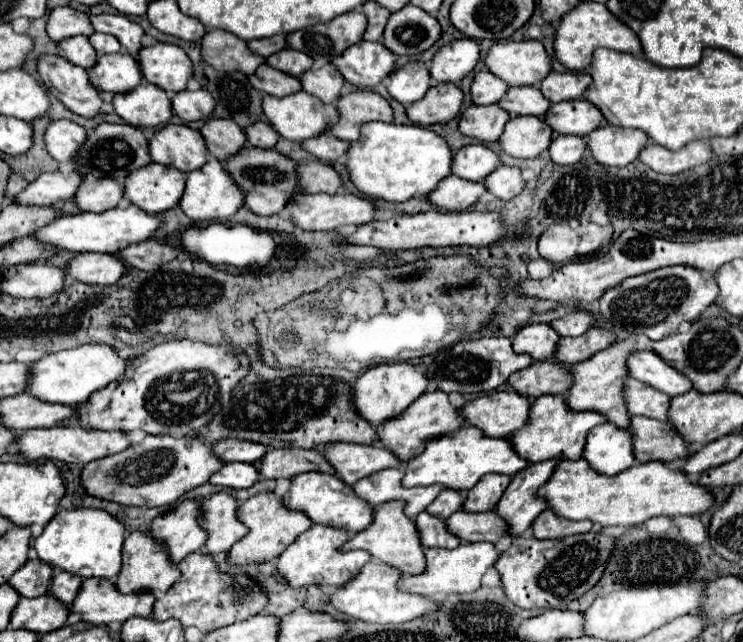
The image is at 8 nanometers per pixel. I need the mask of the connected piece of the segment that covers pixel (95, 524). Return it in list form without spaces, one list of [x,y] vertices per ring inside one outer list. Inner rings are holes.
[[[72,508],[60,510],[34,540],[34,550],[44,564],[66,570],[80,578],[114,580],[122,568],[120,550],[124,544],[124,526],[104,510]]]

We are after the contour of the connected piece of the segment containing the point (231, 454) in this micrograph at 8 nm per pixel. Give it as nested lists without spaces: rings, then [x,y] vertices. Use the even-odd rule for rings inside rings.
[[[220,440],[212,446],[212,454],[218,456],[222,462],[246,462],[246,464],[254,464],[256,460],[262,458],[262,452],[266,452],[266,448],[262,448],[262,444],[250,444],[250,442],[242,442],[242,440]]]

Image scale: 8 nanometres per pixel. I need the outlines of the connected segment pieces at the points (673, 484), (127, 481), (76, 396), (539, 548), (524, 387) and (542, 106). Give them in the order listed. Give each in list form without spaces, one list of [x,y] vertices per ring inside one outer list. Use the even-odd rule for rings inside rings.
[[[560,460],[550,476],[550,480],[538,490],[538,496],[546,500],[546,504],[550,506],[550,510],[558,516],[558,518],[566,518],[566,520],[592,520],[598,522],[602,526],[636,526],[646,522],[652,516],[682,516],[682,514],[702,514],[706,512],[714,498],[712,494],[698,486],[698,484],[690,484],[684,476],[684,472],[680,470],[670,470],[664,462],[646,462],[646,464],[638,464],[628,468],[626,472],[620,472],[618,476],[598,476],[594,470],[590,470],[590,466],[586,464],[586,460]]]
[[[146,436],[142,444],[130,444],[126,450],[108,456],[108,458],[100,458],[94,462],[84,464],[82,468],[82,486],[86,490],[86,494],[94,496],[94,498],[102,498],[102,500],[110,500],[110,502],[118,502],[122,506],[168,506],[178,502],[186,492],[190,492],[196,486],[202,486],[208,482],[210,474],[216,472],[218,468],[222,468],[222,464],[218,464],[218,460],[214,460],[214,456],[210,456],[210,448],[206,444],[202,444],[202,440],[194,440],[194,438],[170,438],[170,436]]]
[[[78,346],[72,350],[62,350],[50,356],[44,356],[36,362],[28,364],[28,382],[26,392],[38,400],[74,406],[86,400],[90,392],[96,392],[98,388],[104,388],[110,382],[116,382],[122,372],[126,370],[126,360],[114,352],[110,346]]]
[[[594,532],[560,540],[536,540],[526,534],[512,538],[512,546],[500,554],[494,568],[500,574],[508,600],[520,608],[564,608],[600,580],[612,546],[614,538]]]
[[[536,360],[526,370],[518,370],[508,378],[508,388],[526,398],[538,398],[544,394],[564,396],[572,384],[568,368],[554,364],[554,360]]]
[[[512,86],[498,104],[516,116],[544,116],[550,108],[550,102],[536,86]]]

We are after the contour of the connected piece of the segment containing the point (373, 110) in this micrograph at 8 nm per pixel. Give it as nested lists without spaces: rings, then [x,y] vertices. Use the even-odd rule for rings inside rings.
[[[356,90],[340,96],[340,100],[336,102],[336,108],[340,112],[340,120],[336,126],[330,128],[330,132],[336,138],[348,140],[348,142],[356,142],[360,138],[360,128],[366,122],[394,120],[394,112],[388,100],[370,90]]]

